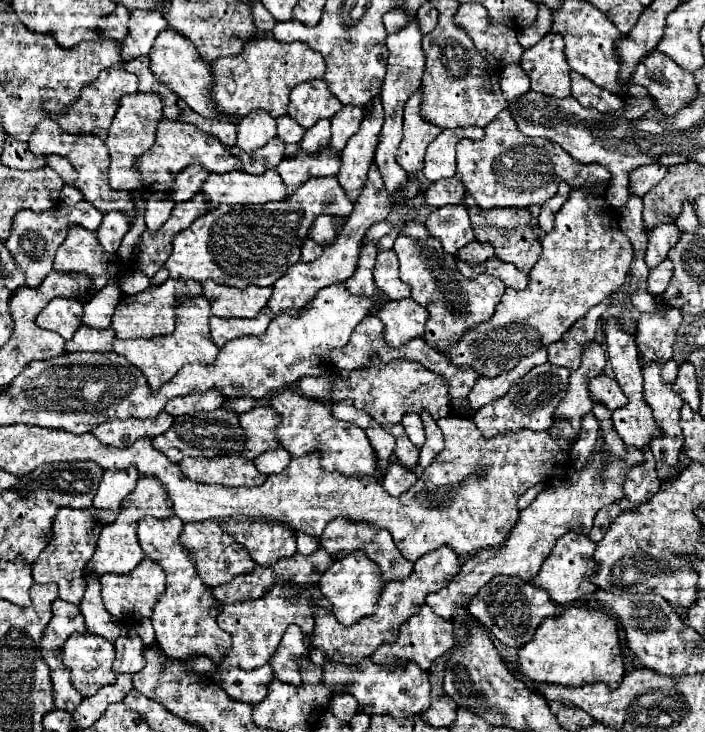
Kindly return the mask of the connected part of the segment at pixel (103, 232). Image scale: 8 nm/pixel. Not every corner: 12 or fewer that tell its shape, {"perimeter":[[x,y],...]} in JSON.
{"perimeter":[[107,212],[99,230],[101,246],[115,254],[131,220],[125,212]]}

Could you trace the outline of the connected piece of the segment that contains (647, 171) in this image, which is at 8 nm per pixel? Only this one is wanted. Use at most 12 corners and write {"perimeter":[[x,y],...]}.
{"perimeter":[[661,164],[639,166],[629,176],[629,190],[647,194],[667,168]]}

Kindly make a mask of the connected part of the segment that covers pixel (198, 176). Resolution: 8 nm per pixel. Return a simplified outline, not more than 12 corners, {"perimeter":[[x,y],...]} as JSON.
{"perimeter":[[199,165],[185,168],[171,190],[174,202],[190,200],[209,172]]}

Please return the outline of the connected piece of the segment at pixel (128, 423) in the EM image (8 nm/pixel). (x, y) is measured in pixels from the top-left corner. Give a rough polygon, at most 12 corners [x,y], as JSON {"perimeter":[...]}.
{"perimeter":[[175,418],[107,420],[95,436],[127,448],[141,436],[159,436]]}

